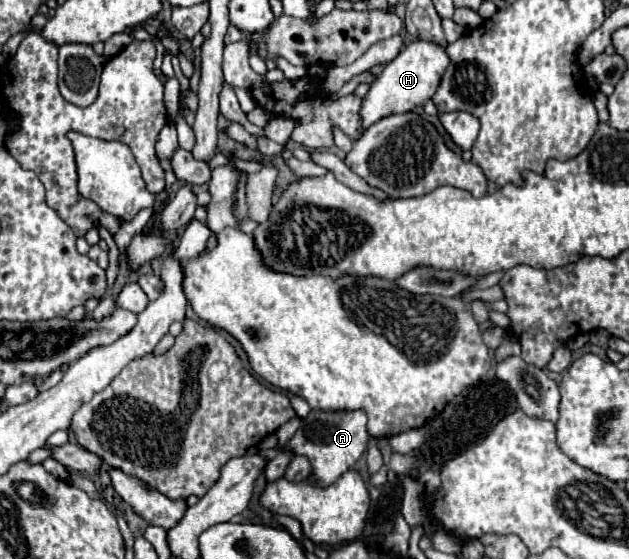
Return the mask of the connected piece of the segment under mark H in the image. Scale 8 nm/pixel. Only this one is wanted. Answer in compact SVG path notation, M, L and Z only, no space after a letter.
M412 41L410 45L406 45L398 53L398 57L390 61L380 71L380 75L376 75L376 79L370 83L368 93L362 97L362 107L360 107L362 129L368 129L372 123L376 123L382 117L394 113L406 113L422 107L424 101L428 101L436 93L436 87L448 63L450 59L442 45L434 45L428 41Z

